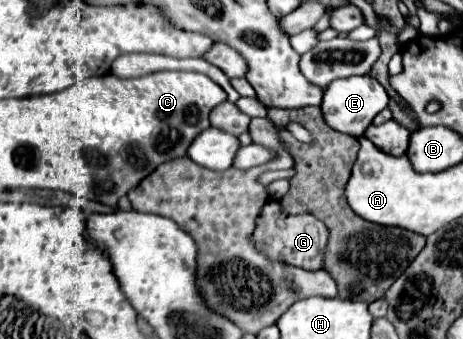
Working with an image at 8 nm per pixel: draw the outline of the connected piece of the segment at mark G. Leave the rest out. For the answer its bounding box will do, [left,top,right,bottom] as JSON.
[254,201,330,271]

